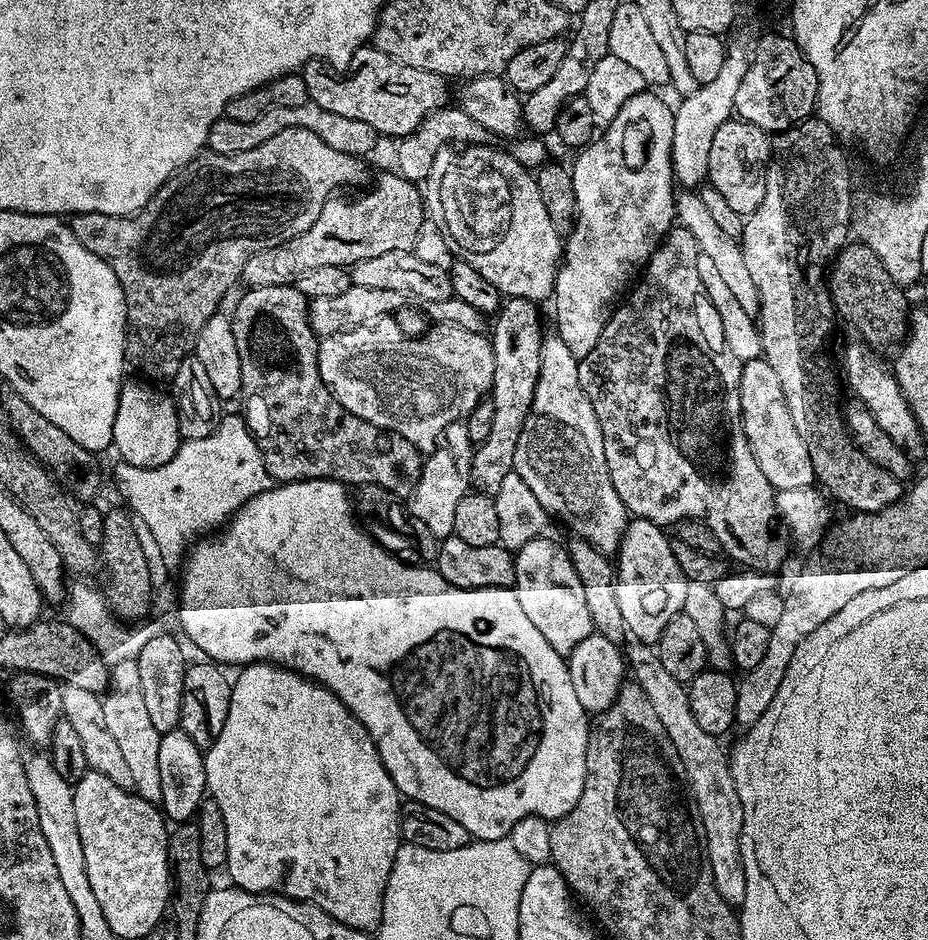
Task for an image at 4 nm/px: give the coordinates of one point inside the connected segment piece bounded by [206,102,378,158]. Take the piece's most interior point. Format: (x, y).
(356, 138)

